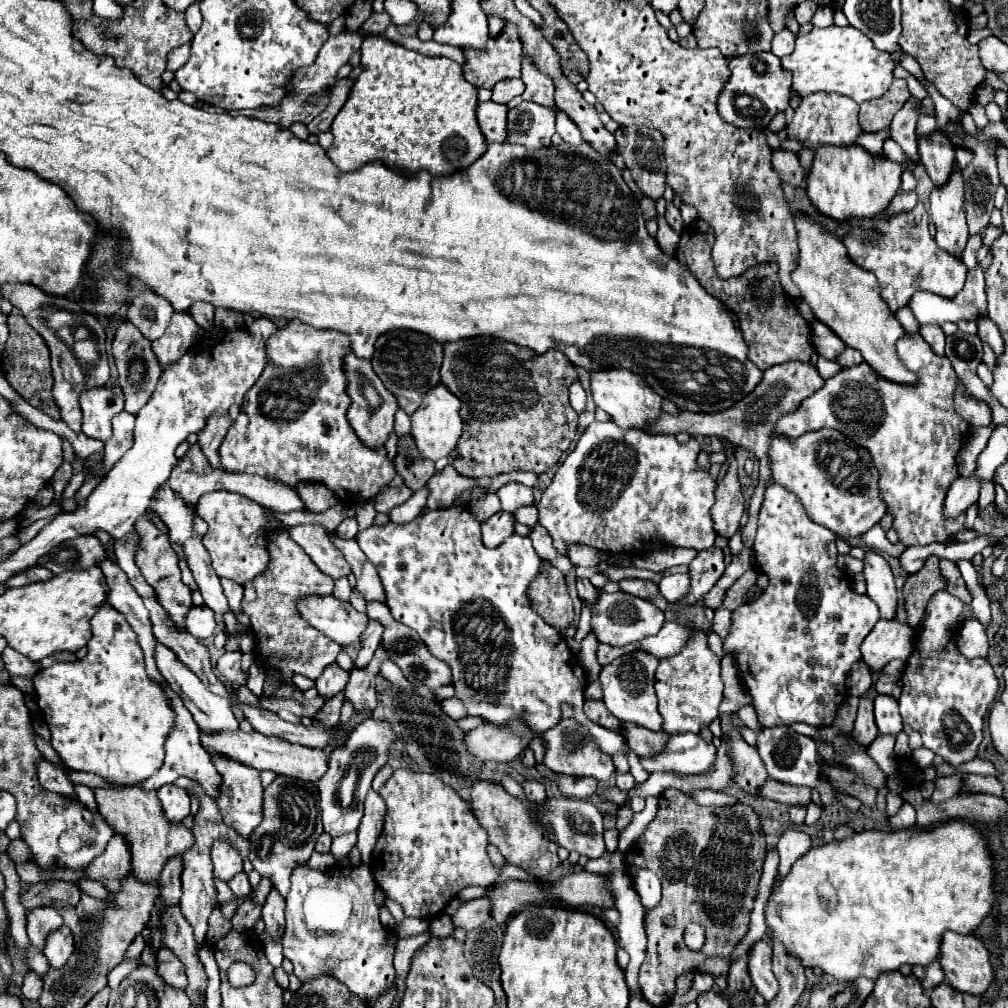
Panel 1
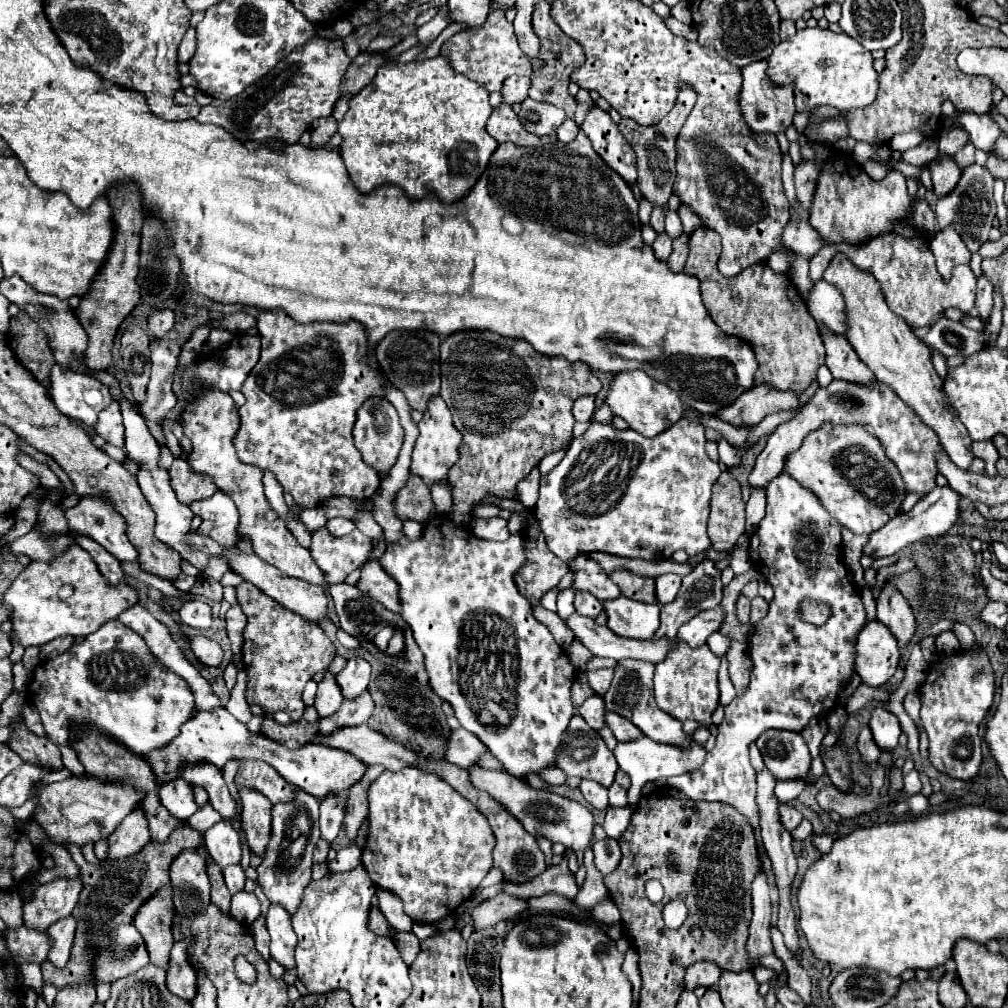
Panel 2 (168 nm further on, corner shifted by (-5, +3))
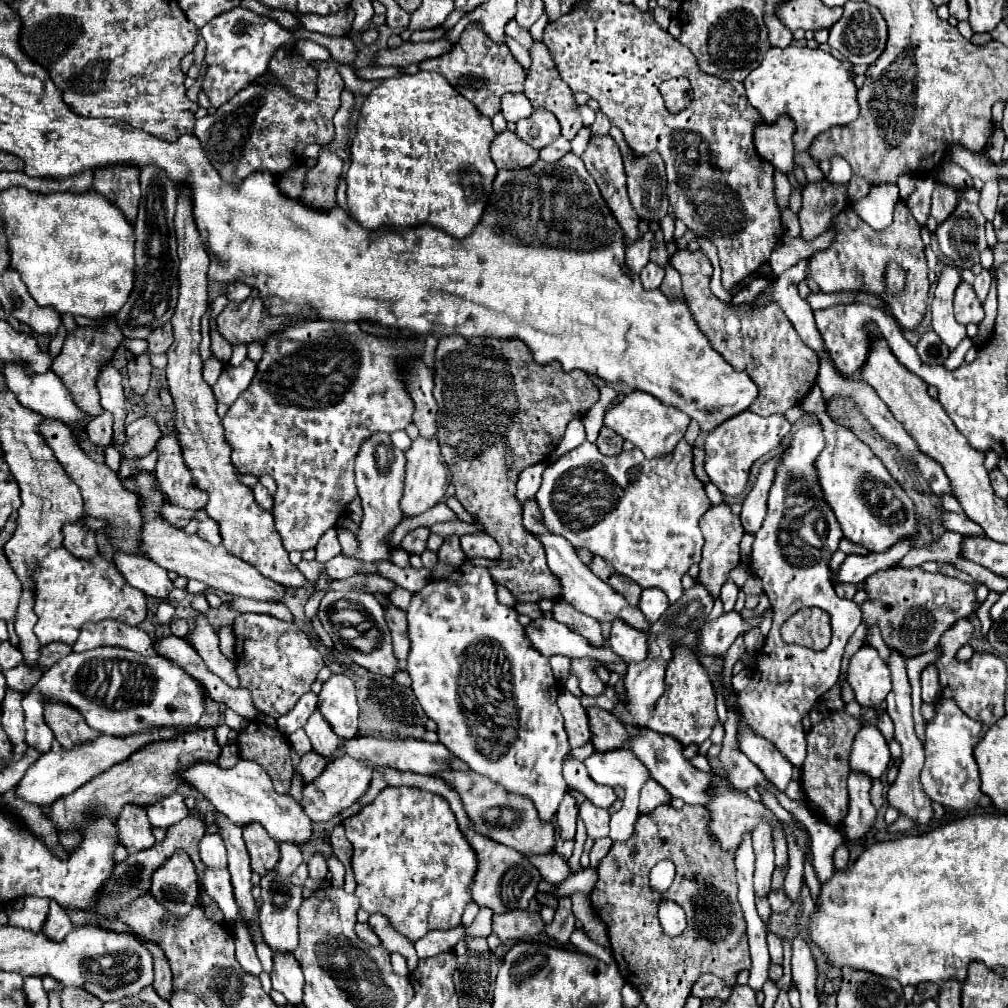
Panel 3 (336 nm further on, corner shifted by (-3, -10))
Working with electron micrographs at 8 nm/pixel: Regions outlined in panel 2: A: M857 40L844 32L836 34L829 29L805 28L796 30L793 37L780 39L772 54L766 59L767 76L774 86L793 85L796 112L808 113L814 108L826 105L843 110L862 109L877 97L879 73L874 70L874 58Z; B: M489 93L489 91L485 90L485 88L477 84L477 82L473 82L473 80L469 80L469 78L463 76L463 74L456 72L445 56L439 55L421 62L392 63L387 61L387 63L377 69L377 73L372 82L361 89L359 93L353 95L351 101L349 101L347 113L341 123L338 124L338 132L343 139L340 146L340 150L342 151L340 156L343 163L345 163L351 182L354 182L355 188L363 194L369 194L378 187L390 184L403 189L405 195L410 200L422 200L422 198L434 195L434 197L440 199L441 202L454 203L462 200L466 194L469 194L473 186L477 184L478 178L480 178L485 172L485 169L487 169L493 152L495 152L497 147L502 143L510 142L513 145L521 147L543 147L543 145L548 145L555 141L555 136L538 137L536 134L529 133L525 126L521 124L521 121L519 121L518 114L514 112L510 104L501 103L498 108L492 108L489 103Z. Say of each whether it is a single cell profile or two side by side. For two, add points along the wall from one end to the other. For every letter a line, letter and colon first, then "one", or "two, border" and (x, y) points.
A: one
B: two, border (493, 108), (485, 128), (499, 145)

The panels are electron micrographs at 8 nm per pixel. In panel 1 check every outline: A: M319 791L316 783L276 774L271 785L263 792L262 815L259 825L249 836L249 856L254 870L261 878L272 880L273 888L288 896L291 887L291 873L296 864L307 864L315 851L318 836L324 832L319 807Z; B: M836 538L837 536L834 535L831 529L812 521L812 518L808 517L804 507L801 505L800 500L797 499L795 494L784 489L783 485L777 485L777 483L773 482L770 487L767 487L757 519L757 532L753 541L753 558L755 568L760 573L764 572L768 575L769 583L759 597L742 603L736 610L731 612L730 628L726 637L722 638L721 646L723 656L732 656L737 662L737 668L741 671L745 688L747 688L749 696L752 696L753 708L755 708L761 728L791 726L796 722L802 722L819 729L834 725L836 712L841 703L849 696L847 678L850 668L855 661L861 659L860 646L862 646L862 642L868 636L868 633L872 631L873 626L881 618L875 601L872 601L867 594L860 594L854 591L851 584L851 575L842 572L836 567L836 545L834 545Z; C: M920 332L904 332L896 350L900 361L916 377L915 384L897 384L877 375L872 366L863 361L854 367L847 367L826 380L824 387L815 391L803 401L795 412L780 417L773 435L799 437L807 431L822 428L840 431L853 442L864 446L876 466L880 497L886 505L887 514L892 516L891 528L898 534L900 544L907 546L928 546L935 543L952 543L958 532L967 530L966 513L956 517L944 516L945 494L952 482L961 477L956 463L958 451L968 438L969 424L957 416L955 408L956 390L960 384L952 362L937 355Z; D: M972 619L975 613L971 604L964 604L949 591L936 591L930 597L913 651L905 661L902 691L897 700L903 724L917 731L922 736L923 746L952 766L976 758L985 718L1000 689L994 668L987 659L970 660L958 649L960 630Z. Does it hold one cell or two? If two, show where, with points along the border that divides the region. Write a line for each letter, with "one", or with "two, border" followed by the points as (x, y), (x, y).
A: one
B: one
C: one
D: one

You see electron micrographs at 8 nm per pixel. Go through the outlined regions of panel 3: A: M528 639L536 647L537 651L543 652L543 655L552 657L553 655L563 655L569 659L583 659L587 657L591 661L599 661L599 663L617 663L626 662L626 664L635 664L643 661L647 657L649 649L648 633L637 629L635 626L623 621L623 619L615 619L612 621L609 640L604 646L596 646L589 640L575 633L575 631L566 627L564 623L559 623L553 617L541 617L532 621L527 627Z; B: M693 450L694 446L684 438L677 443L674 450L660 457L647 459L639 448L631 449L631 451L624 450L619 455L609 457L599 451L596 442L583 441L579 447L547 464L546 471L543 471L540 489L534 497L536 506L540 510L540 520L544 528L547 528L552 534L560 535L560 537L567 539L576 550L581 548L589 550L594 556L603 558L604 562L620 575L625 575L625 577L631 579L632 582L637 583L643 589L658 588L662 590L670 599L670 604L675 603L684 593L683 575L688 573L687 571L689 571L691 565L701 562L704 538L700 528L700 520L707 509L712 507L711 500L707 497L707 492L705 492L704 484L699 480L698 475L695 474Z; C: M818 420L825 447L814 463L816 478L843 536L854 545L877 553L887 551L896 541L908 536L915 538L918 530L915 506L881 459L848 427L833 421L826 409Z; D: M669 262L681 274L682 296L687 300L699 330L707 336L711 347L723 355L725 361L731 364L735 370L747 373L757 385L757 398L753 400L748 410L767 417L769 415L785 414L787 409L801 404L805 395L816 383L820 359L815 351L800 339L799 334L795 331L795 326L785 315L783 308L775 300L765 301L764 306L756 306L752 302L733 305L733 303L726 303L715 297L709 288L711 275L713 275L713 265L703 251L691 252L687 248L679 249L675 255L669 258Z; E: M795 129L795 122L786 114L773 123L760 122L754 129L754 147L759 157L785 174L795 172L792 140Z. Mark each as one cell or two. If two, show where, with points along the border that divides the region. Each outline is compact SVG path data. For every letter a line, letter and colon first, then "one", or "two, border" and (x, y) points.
A: two, border (606, 644), (616, 652), (625, 660)
B: one
C: one
D: one
E: one

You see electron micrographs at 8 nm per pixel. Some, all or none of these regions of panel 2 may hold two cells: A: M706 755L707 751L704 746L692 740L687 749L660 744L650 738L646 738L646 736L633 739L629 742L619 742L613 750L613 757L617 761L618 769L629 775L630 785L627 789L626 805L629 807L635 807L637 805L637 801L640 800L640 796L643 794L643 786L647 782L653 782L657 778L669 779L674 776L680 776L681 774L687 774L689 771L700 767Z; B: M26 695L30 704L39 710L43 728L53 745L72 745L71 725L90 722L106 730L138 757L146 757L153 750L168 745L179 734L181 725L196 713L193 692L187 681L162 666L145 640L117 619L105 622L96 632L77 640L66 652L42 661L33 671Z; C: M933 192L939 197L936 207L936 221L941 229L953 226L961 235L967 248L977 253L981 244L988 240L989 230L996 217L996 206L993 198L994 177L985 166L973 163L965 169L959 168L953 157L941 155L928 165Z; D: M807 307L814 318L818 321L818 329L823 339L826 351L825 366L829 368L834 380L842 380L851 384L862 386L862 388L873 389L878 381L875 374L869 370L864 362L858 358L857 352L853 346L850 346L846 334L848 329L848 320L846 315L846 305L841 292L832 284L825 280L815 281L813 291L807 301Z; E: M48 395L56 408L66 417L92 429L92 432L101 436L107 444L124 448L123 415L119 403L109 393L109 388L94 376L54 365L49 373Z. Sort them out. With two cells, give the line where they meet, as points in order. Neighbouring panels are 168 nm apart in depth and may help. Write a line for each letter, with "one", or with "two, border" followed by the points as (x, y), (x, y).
A: one
B: one
C: two, border (962, 169), (953, 188), (939, 198)
D: two, border (818, 321), (830, 331), (845, 335)
E: two, border (114, 401), (97, 415), (92, 429)

